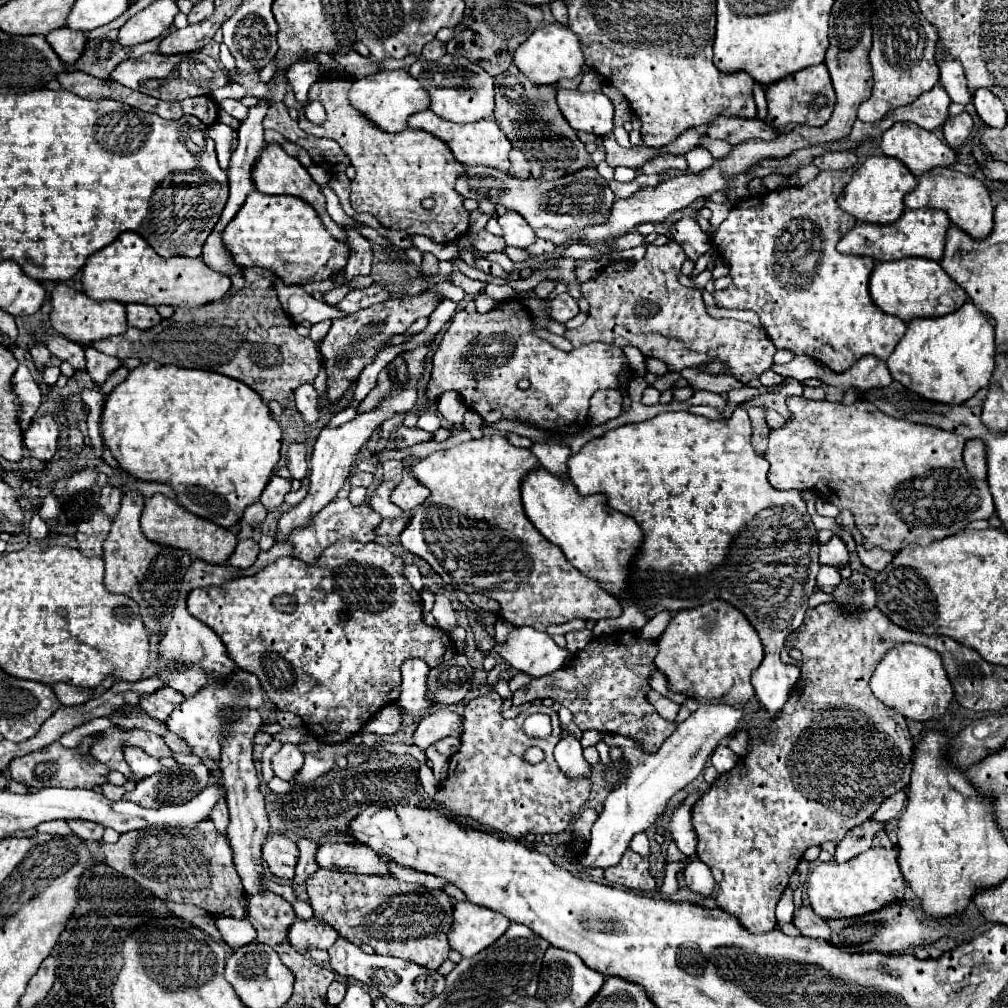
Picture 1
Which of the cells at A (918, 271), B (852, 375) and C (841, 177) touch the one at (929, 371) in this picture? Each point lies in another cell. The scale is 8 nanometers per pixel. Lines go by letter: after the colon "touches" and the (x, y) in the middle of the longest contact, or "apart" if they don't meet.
A: touches (940, 315)
B: touches (889, 370)
C: touches (897, 342)

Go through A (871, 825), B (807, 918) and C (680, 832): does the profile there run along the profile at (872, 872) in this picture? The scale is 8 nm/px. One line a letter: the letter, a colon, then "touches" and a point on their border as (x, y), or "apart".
A: touches (850, 858)
B: touches (816, 913)
C: apart

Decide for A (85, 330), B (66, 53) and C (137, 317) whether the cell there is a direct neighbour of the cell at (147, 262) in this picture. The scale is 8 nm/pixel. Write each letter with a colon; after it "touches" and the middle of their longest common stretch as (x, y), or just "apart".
A: touches (101, 300)
B: apart
C: touches (143, 303)

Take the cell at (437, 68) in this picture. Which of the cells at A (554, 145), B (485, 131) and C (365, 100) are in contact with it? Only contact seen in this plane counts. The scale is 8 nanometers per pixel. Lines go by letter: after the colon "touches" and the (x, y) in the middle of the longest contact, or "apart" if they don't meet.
A: touches (494, 96)
B: touches (458, 122)
C: touches (422, 86)

